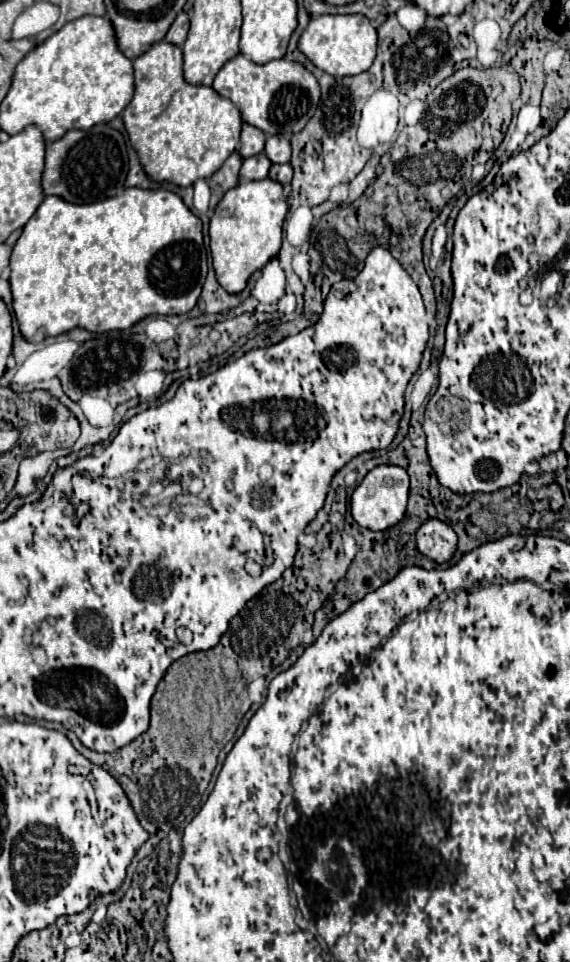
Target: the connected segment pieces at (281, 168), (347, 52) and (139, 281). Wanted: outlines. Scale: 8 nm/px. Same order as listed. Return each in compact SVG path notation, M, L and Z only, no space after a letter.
M274 164L270 168L270 178L278 180L280 184L290 184L292 182L292 174L294 174L294 170L292 170L290 164Z
M324 14L312 18L298 40L298 48L318 68L332 76L354 76L366 72L376 58L376 46L378 32L372 26L372 20L364 14Z
M126 188L122 194L106 198L102 202L92 204L72 204L66 202L60 196L46 196L36 214L26 222L22 236L18 238L12 258L10 258L10 284L12 284L12 310L16 314L16 320L20 324L20 332L26 340L32 340L38 332L44 336L58 336L64 332L70 332L76 326L82 326L90 332L106 332L106 330L124 330L136 324L144 316L166 316L166 314L184 314L190 312L202 292L208 264L206 264L206 248L204 248L204 236L202 236L202 220L190 212L190 208L184 204L184 200L166 188Z

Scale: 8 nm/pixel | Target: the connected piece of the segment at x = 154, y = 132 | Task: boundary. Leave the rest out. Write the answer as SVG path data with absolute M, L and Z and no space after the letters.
M166 40L156 42L148 52L134 60L134 78L136 92L128 108L122 112L122 118L128 130L128 138L136 148L146 174L158 182L168 180L178 186L190 186L200 178L210 178L240 144L240 110L228 98L220 96L212 86L188 84L184 78L182 48Z

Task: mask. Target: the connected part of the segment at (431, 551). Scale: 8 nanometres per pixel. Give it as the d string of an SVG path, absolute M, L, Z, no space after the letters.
M436 518L424 522L418 528L416 542L418 542L418 550L438 564L448 562L458 548L456 532L448 524L440 522Z

